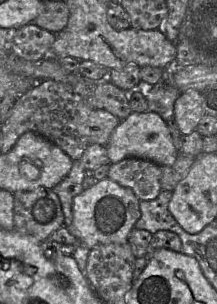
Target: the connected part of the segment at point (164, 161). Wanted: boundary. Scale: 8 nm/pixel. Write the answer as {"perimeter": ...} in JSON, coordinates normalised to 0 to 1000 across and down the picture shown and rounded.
{"perimeter":[[[700,365],[604,368],[585,388],[558,395],[521,431],[488,487],[507,536],[535,536],[590,516],[631,516],[742,546],[783,546],[806,536],[820,513],[770,401]]]}

